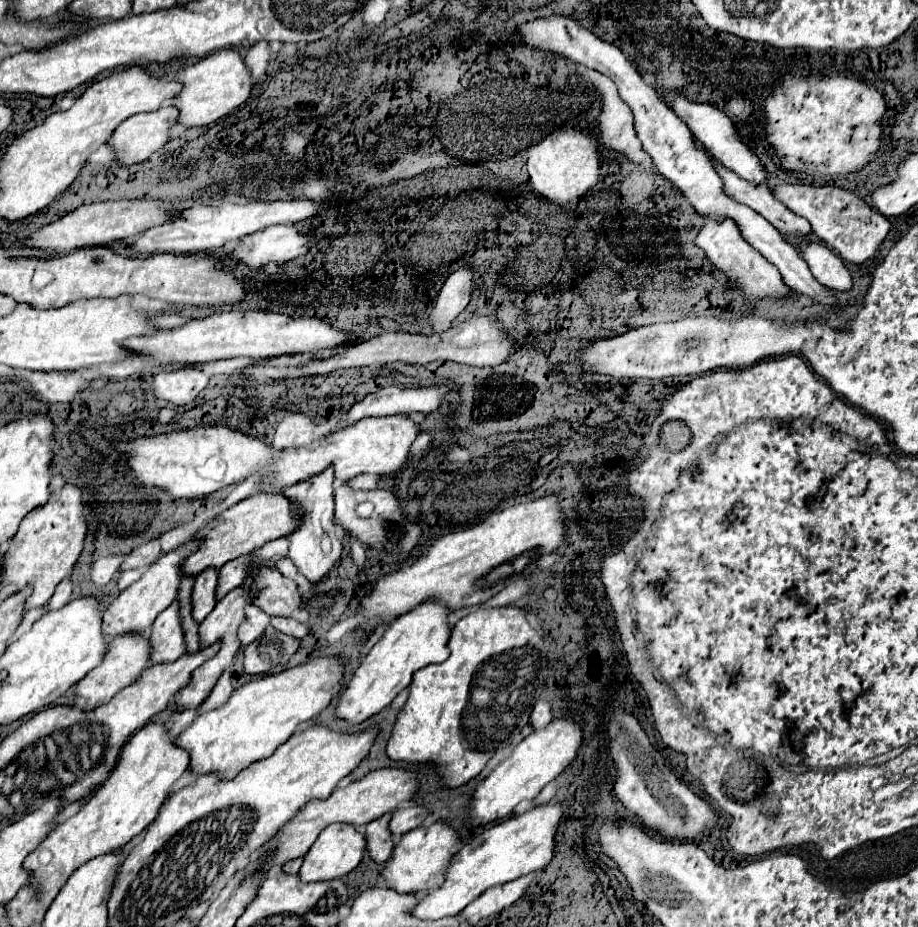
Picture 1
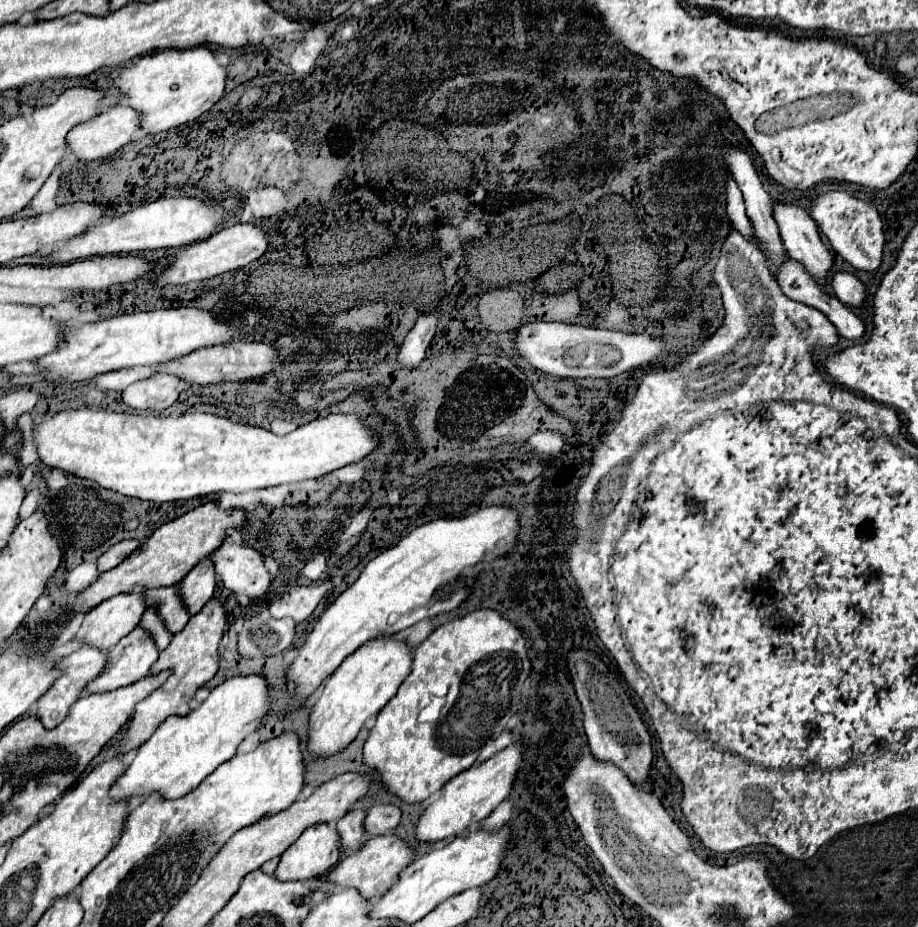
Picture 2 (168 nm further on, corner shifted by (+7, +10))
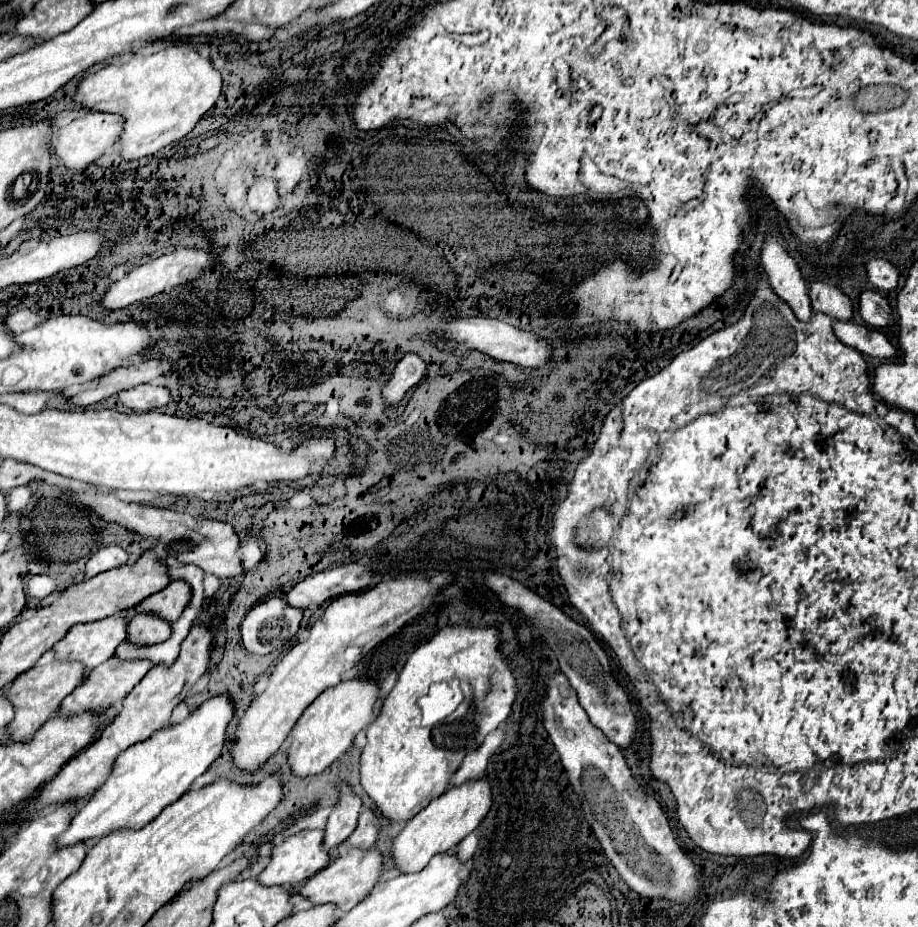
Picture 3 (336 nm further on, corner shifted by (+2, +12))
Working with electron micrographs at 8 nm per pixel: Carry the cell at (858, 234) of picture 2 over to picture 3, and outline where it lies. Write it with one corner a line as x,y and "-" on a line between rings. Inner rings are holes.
871,259
867,265
867,275
869,275
869,281
871,281
871,285
875,285
879,291
883,291
883,293
895,293
899,287
899,273
897,273
897,269
889,263
889,261
885,261
885,259

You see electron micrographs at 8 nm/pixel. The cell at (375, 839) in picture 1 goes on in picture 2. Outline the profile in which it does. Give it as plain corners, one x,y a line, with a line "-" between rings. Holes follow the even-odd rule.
350,809
340,821
338,821
338,833
342,839
342,845
350,849
360,849
368,841
368,833
364,833
364,809

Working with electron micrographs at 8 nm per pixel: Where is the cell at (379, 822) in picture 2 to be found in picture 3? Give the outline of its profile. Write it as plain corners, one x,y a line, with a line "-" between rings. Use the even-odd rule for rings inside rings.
371,809
363,811
359,815
357,829
349,835
349,841
343,843
343,847
357,847
357,849
371,849
375,845
379,833
379,825
375,823
375,813

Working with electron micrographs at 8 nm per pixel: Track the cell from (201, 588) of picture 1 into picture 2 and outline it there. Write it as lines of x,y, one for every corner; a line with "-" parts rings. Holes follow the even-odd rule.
180,585
164,587
164,589
148,589
146,591
148,605
156,605
160,611
160,617
168,625
172,633
178,633
184,629
184,625
190,619
190,613
184,605
184,599
180,597

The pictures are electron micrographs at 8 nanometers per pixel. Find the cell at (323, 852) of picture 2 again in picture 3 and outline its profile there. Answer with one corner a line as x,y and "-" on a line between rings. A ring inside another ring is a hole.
301,831
291,837
283,837
271,847
271,861
269,865
261,871
257,881
261,885
299,885
305,879
313,877
317,871
325,869
329,863
329,855
323,851
323,831

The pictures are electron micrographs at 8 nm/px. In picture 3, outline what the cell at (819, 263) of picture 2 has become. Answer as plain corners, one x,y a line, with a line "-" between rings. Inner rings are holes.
813,281
809,297
815,313
825,313
833,319
853,319
853,305
837,287
825,281

